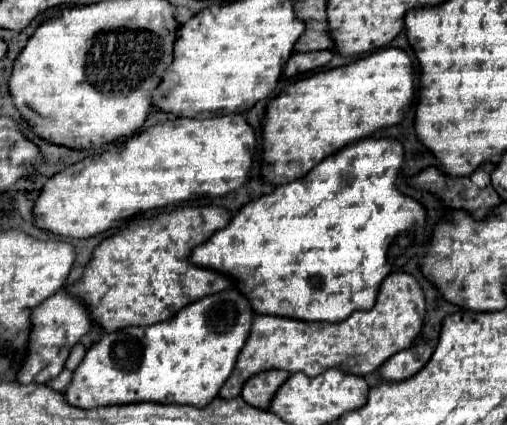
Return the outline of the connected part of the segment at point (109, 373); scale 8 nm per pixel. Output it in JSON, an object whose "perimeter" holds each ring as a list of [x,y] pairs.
{"perimeter":[[[227,288],[181,308],[167,322],[103,334],[73,370],[71,384],[65,388],[63,398],[77,408],[127,402],[187,404],[203,408],[219,394],[219,388],[235,368],[237,354],[249,336],[251,322],[253,310],[247,298]]]}

